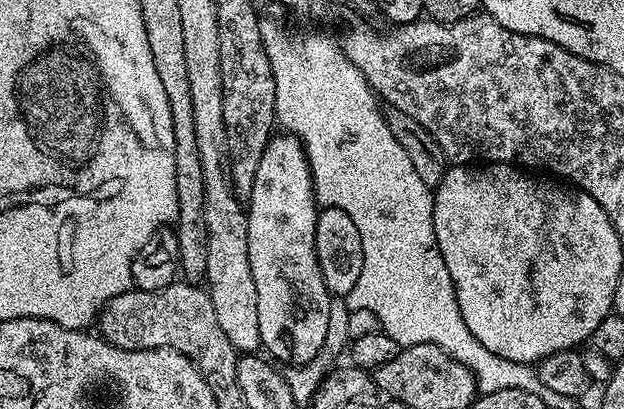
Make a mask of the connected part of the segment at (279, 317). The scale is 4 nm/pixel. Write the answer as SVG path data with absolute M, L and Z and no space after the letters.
M297 135L278 136L271 136L270 142L264 147L264 155L260 155L260 167L256 167L256 183L252 183L252 191L248 198L248 208L246 209L246 218L248 219L248 263L252 263L252 283L256 283L256 307L260 310L261 348L263 350L267 349L271 354L266 353L275 362L281 363L280 361L283 361L284 364L282 365L289 367L308 364L324 347L324 339L328 335L328 311L330 310L332 294L326 289L322 272L318 266L318 256L316 255L316 219L320 212L320 206L314 192L314 180L310 174L310 164L306 158L306 148L304 148Z

